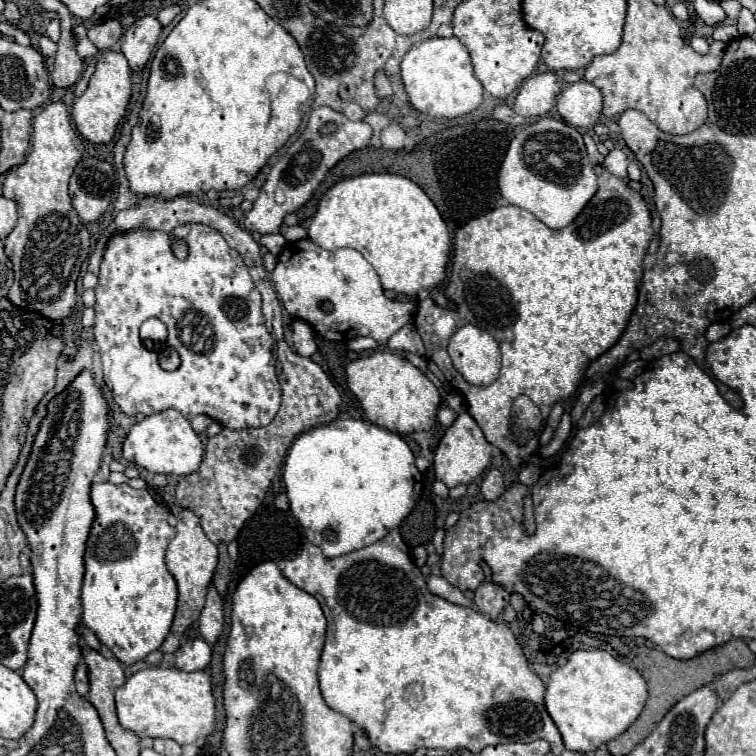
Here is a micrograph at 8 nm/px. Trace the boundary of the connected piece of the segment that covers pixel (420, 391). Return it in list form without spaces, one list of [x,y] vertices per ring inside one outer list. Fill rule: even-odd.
[[[371,353],[353,359],[347,369],[347,385],[359,399],[367,419],[393,433],[407,435],[427,431],[437,423],[437,407],[441,403],[439,389],[425,377],[421,369],[395,353]]]

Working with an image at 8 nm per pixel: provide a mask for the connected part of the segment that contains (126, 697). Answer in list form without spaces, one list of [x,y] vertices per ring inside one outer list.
[[[147,667],[131,675],[115,691],[119,723],[139,737],[167,737],[179,745],[195,743],[215,729],[215,699],[211,691],[211,673],[177,671],[165,667]]]

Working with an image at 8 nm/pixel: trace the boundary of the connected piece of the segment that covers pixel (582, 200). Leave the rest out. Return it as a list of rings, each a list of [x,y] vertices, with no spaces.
[[[539,119],[527,127],[523,127],[513,139],[499,169],[499,191],[501,195],[521,209],[531,211],[539,221],[543,221],[551,229],[567,227],[587,205],[587,201],[597,191],[597,175],[593,173],[593,165],[587,157],[585,143],[581,133],[565,121],[559,119]]]

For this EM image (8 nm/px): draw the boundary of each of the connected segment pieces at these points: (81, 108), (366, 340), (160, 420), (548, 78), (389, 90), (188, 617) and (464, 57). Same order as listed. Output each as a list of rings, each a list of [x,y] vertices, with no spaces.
[[[105,51],[97,59],[97,67],[89,79],[89,87],[79,99],[75,99],[73,113],[71,113],[77,125],[77,131],[85,139],[93,143],[109,143],[113,139],[117,123],[123,119],[125,109],[129,105],[129,97],[131,97],[131,77],[129,75],[131,75],[131,69],[121,51]]]
[[[355,337],[355,339],[351,339],[351,341],[347,343],[347,347],[349,347],[351,351],[361,353],[361,351],[373,351],[373,349],[377,349],[379,343],[377,343],[375,339],[371,339],[371,337]]]
[[[167,409],[157,415],[145,417],[143,421],[135,423],[123,443],[123,457],[145,467],[149,473],[163,473],[163,475],[189,475],[195,473],[203,459],[203,443],[201,437],[193,431],[191,423],[177,411]]]
[[[555,71],[535,73],[523,81],[513,109],[523,117],[539,117],[553,109],[557,93],[563,89],[563,81],[559,81]]]
[[[377,71],[375,75],[375,93],[379,99],[391,99],[395,93],[391,85],[391,77],[385,71]]]
[[[183,509],[179,515],[179,523],[177,523],[177,535],[173,537],[173,541],[167,547],[167,569],[171,571],[171,575],[177,581],[179,587],[179,599],[177,599],[177,613],[175,613],[175,621],[173,627],[165,639],[165,643],[161,645],[163,653],[175,653],[181,645],[181,637],[187,631],[187,627],[199,617],[203,605],[205,605],[205,597],[207,597],[207,589],[211,585],[215,567],[217,567],[217,545],[211,543],[201,525],[199,525],[199,517],[187,509]]]
[[[431,37],[413,45],[401,61],[401,79],[411,105],[427,117],[453,119],[475,111],[483,103],[483,85],[473,75],[469,51],[457,37]]]

